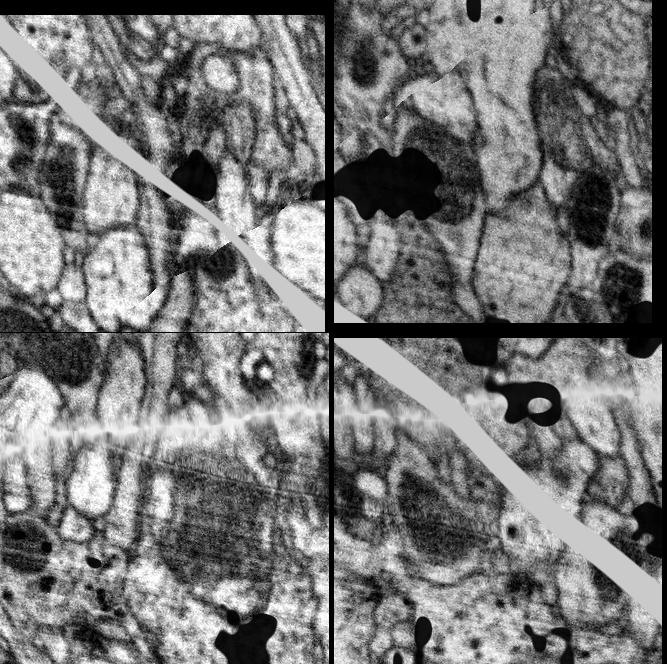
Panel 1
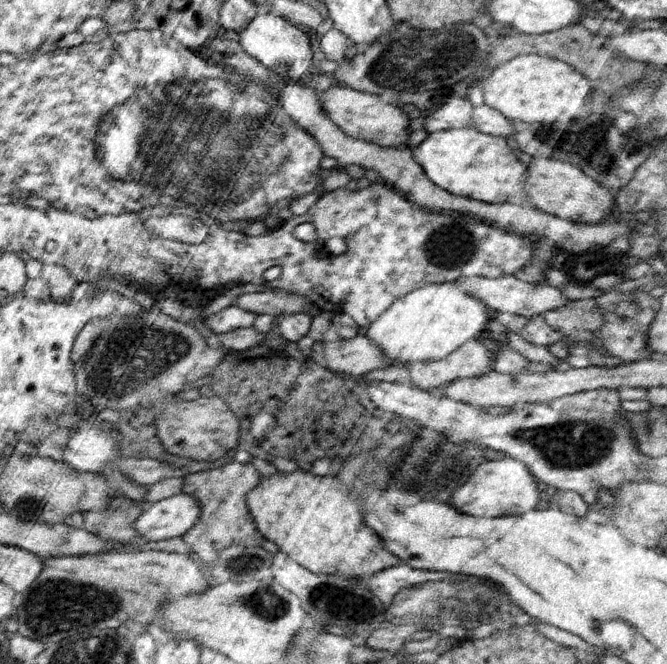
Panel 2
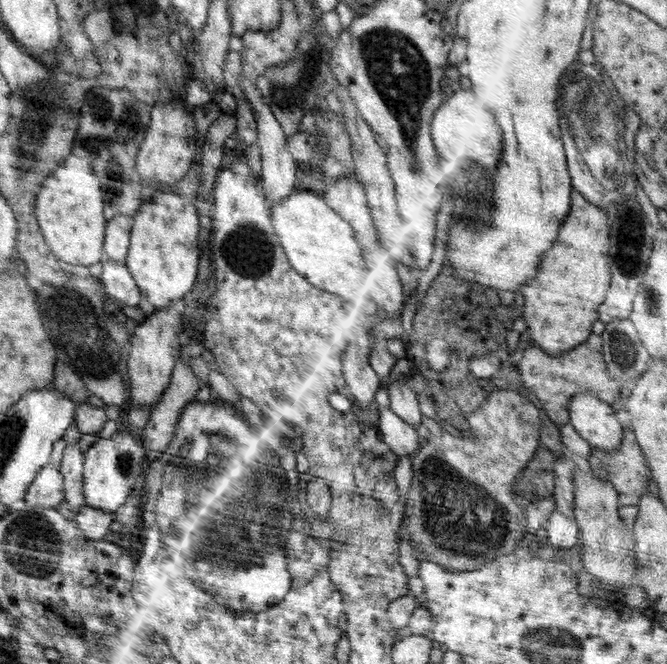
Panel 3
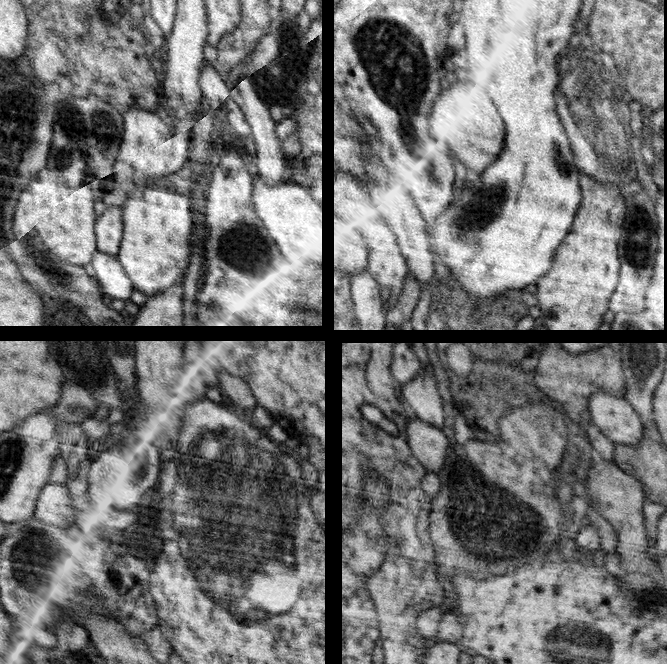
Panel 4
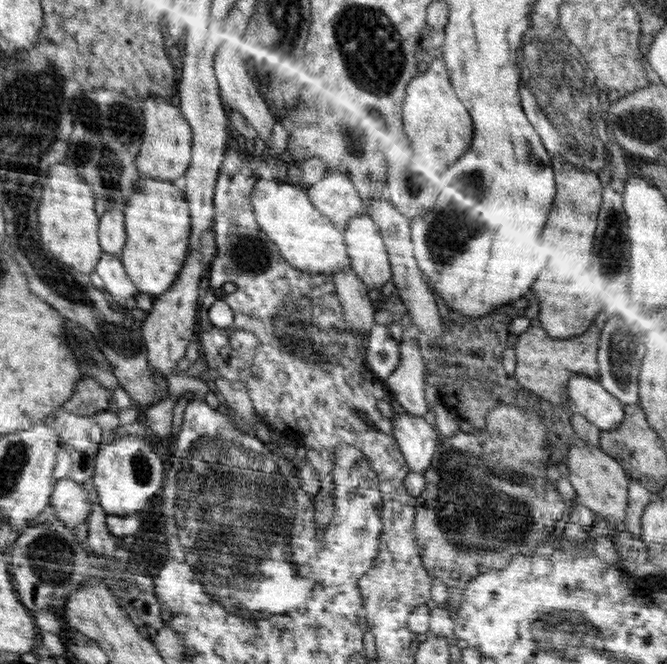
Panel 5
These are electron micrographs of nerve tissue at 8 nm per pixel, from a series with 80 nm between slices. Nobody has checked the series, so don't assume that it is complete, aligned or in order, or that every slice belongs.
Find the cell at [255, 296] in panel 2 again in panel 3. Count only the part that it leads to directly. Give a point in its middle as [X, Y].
[361, 380]

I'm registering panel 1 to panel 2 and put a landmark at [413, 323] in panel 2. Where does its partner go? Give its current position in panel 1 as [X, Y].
[312, 263]

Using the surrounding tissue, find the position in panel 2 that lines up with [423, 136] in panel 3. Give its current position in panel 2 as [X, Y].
[506, 448]

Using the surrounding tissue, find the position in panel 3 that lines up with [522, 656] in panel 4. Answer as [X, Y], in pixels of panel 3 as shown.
[493, 652]

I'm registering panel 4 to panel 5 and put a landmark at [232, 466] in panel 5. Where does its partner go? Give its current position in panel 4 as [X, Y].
[233, 463]

